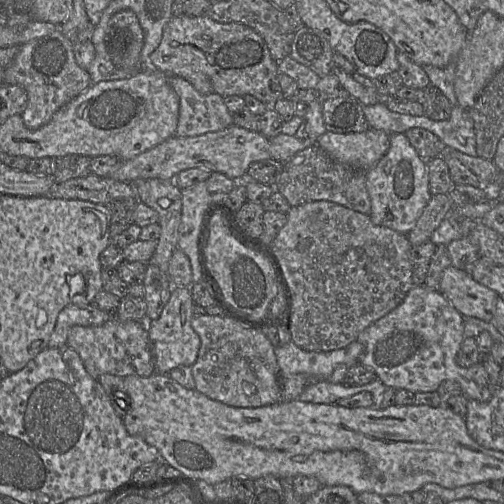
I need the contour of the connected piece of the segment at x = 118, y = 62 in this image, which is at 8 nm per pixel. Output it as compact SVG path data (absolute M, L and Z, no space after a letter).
M122 10L111 17L106 28L105 44L116 68L141 71L144 33L133 11Z

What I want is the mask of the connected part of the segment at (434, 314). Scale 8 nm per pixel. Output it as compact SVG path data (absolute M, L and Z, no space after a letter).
M425 284L416 285L395 309L359 334L357 341L364 346L364 353L359 363L372 369L386 387L393 387L397 390L405 389L413 393L433 392L438 390L442 382L451 380L459 383L462 393L468 399L487 402L492 397L493 387L478 385L469 374L468 368L461 367L456 362L456 356L465 339L464 327L465 317L440 291L431 289Z

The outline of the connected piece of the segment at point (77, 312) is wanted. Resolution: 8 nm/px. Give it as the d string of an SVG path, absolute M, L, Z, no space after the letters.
M71 303L67 305L58 315L47 348L67 346L68 332L72 326L100 326L106 323L112 315L114 313L104 312L91 304L76 306Z

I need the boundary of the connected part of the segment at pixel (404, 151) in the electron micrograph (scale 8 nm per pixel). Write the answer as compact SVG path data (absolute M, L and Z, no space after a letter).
M405 133L389 135L389 150L374 168L366 172L366 186L371 200L370 219L375 225L408 234L432 197L427 163L417 154Z

